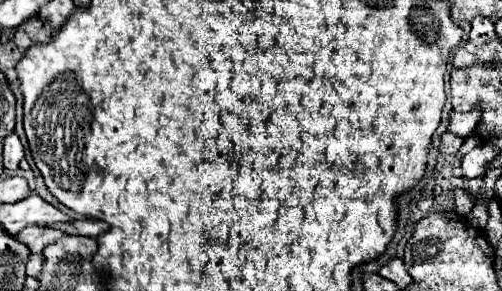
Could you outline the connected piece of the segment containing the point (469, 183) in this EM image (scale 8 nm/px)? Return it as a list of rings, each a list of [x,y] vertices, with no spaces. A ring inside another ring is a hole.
[[[483,175],[475,177],[475,179],[469,179],[469,177],[461,177],[461,179],[463,179],[463,187],[473,195],[475,201],[479,201],[481,199],[481,187],[485,187]]]

